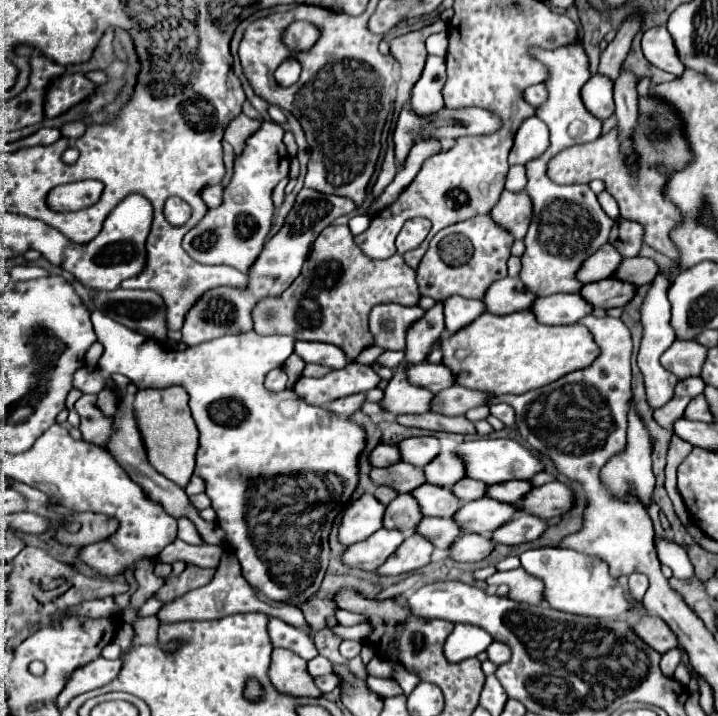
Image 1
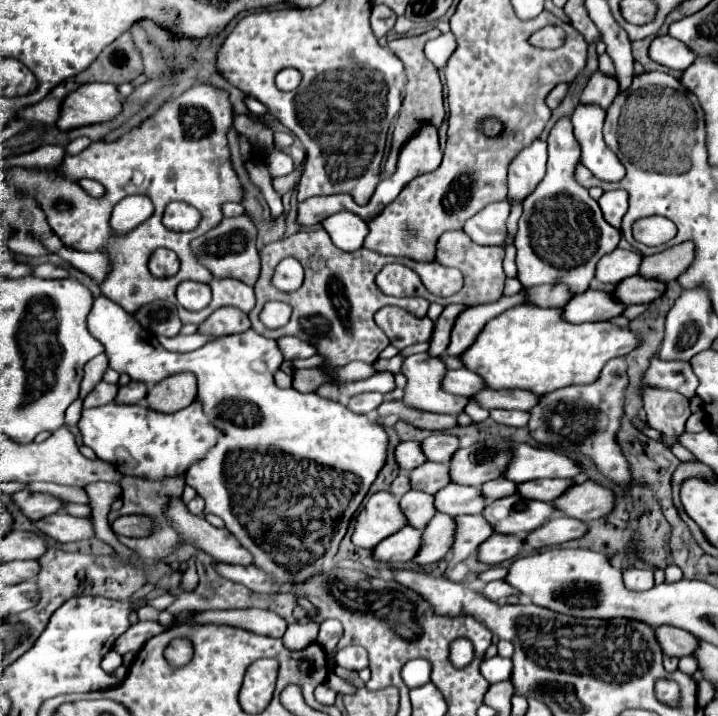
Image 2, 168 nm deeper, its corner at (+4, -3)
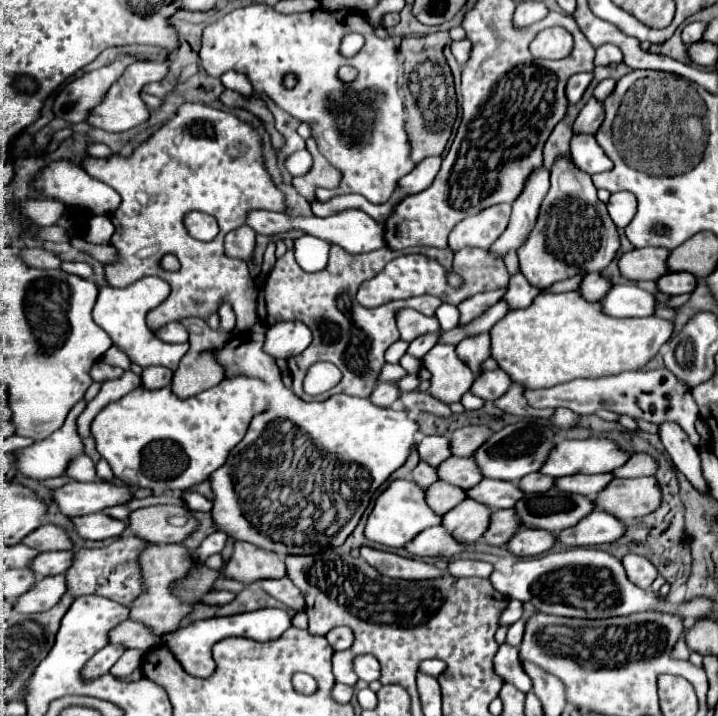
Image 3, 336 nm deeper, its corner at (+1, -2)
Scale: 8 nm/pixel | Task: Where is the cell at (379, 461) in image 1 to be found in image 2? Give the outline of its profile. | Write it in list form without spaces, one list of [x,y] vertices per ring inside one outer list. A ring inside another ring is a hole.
[[[402,442],[396,448],[396,462],[406,472],[410,472],[412,468],[418,468],[420,464],[424,464],[426,456],[424,456],[424,452],[420,448],[420,442]]]

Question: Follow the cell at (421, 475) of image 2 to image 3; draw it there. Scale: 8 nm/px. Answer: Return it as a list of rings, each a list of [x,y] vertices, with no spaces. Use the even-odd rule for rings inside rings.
[[[449,457],[437,467],[437,477],[465,491],[483,479],[471,457]]]

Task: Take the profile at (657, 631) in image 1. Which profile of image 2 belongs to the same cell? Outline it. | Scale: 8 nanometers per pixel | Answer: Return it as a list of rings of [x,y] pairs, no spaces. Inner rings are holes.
[[[672,626],[656,628],[656,636],[660,640],[660,646],[664,648],[664,654],[676,656],[676,658],[690,656],[692,652],[696,652],[696,644],[700,644],[700,640],[690,632],[684,632],[682,628],[672,628]]]

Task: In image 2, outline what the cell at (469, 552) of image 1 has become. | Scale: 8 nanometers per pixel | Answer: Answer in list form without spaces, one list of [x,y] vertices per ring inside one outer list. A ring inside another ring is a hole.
[[[492,534],[480,548],[478,548],[478,558],[486,564],[500,564],[506,560],[516,558],[524,548],[524,540],[512,534]]]

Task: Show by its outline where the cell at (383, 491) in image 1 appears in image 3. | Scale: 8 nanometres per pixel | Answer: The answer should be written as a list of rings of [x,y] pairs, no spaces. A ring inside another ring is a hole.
[[[419,463],[413,473],[411,473],[411,481],[417,483],[419,487],[429,487],[431,483],[437,481],[437,475],[435,475],[435,467],[431,469],[431,465],[427,463]]]

